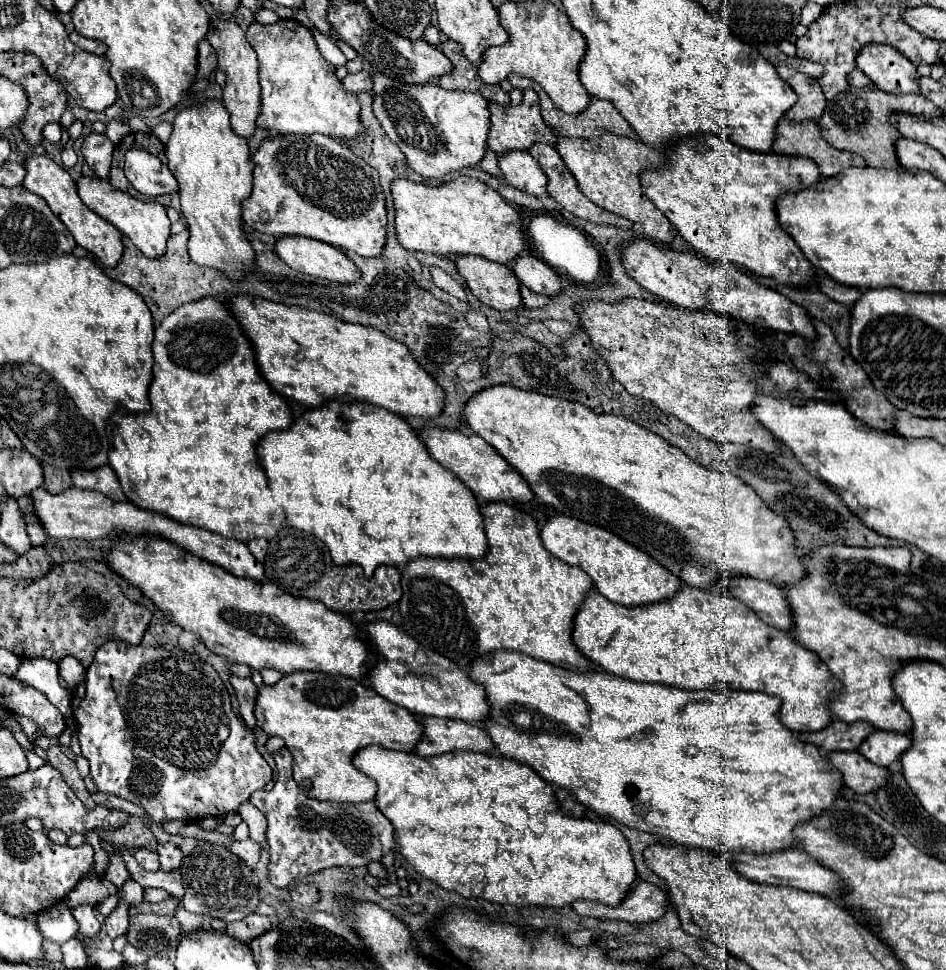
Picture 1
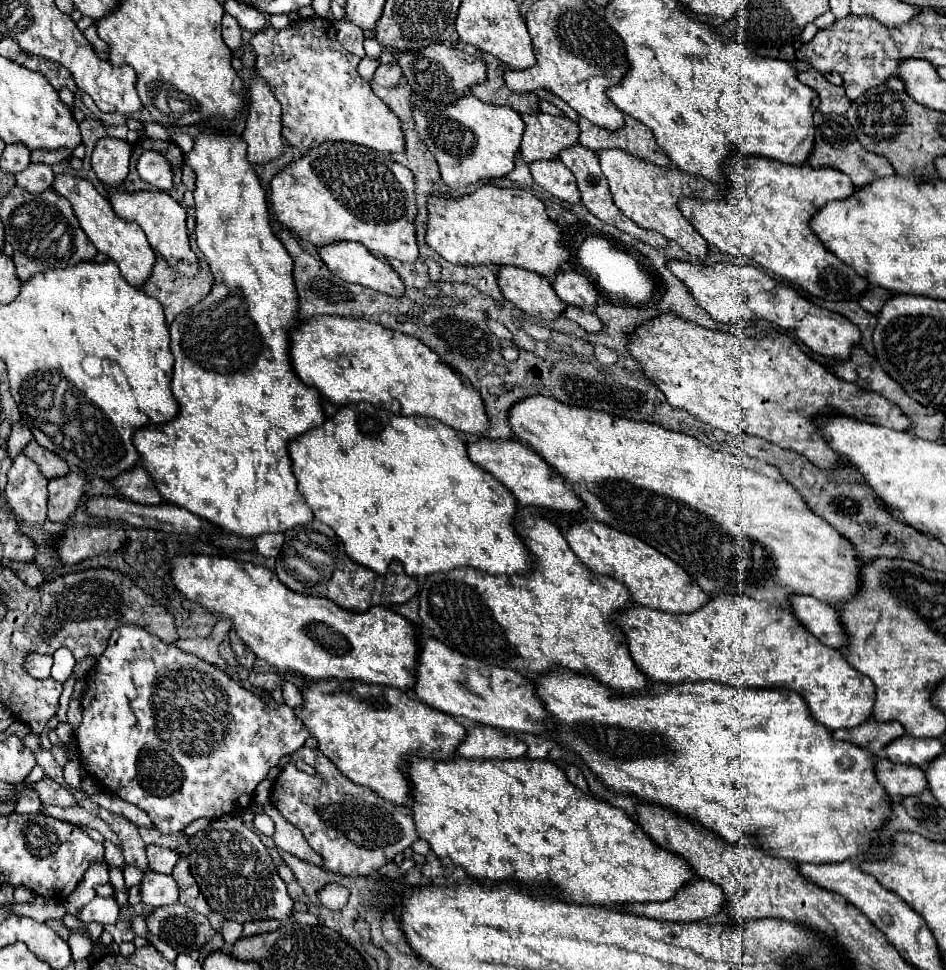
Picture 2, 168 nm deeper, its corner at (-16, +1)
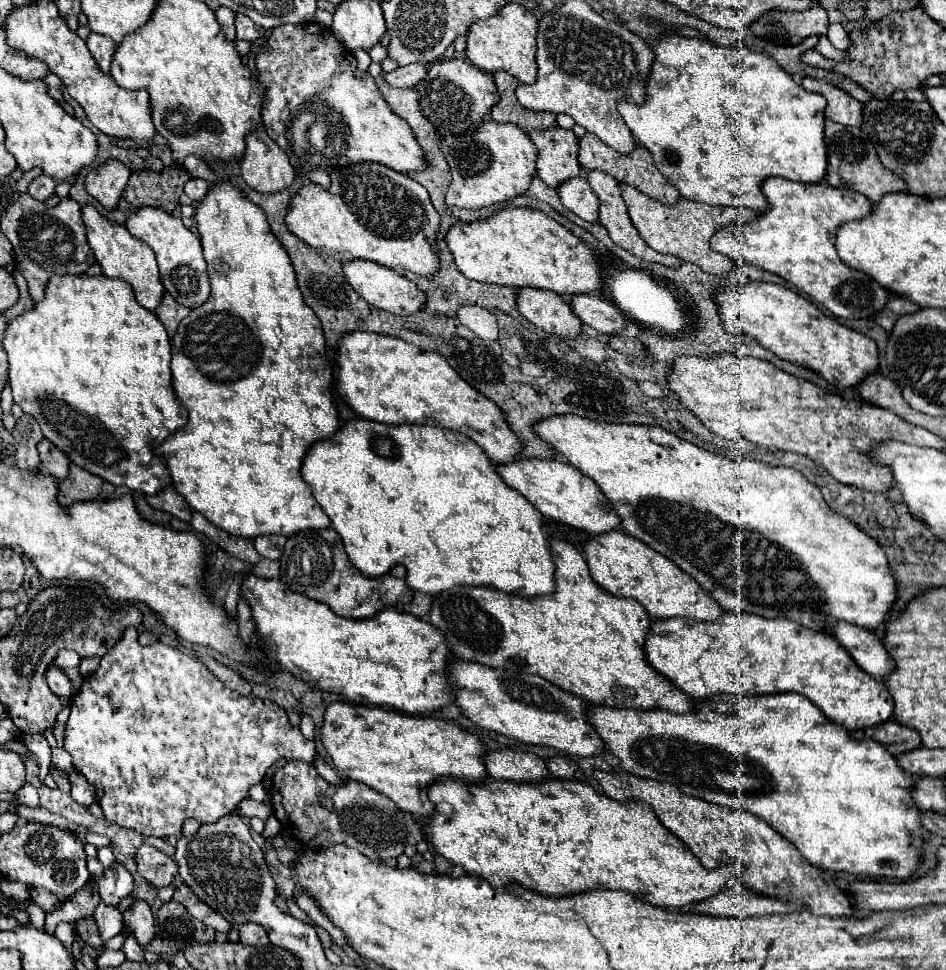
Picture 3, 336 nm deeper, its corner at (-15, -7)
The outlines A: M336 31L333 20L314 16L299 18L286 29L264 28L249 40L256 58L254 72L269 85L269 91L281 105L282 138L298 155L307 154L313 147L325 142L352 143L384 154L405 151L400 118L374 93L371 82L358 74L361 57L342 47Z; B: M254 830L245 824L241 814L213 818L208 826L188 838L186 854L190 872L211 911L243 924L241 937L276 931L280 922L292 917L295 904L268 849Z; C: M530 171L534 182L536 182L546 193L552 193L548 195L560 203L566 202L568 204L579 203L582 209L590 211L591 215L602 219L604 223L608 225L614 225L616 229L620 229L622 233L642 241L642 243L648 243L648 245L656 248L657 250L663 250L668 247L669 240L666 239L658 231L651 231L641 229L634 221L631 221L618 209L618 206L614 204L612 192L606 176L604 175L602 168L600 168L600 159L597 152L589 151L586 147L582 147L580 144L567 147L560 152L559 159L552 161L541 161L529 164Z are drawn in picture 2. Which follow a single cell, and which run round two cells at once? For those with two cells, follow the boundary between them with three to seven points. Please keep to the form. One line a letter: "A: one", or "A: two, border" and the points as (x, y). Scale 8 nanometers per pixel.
A: one
B: two, border (279, 922), (275, 918), (266, 918), (250, 920), (243, 924)
C: two, border (559, 159), (573, 175), (580, 193), (581, 203)

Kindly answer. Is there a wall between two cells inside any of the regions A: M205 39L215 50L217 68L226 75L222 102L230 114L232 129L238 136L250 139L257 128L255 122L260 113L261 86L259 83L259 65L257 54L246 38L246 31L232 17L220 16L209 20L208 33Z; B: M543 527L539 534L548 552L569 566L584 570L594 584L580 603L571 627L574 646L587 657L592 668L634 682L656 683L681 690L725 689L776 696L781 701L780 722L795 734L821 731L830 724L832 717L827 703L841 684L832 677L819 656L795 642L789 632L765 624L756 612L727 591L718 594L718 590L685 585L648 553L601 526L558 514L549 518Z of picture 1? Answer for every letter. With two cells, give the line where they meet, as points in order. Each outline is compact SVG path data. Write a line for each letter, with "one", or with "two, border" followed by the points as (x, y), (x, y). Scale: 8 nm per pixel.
A: one
B: two, border (684, 584), (666, 599), (633, 606), (615, 603), (594, 587)

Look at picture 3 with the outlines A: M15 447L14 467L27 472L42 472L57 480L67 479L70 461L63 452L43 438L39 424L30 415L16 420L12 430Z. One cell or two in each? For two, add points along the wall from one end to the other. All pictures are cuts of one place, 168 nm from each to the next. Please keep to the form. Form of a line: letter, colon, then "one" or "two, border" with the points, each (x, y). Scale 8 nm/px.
A: two, border (43, 439), (37, 444), (39, 465), (43, 470)

